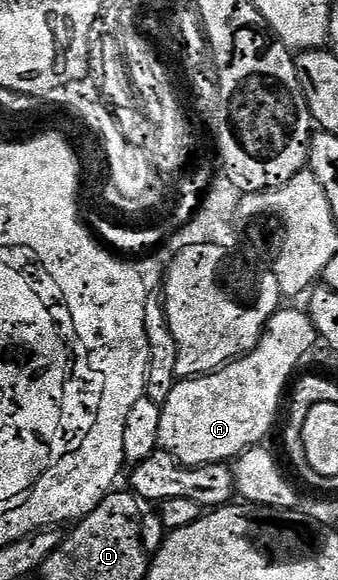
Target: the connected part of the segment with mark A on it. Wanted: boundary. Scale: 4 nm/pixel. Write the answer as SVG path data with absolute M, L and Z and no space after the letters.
M276 310L259 343L248 354L239 355L212 374L176 381L169 400L159 408L161 449L174 456L180 466L208 466L214 462L230 463L251 447L260 445L275 426L279 405L282 402L284 405L285 391L292 381L291 373L314 348L315 342L317 335L310 313Z

